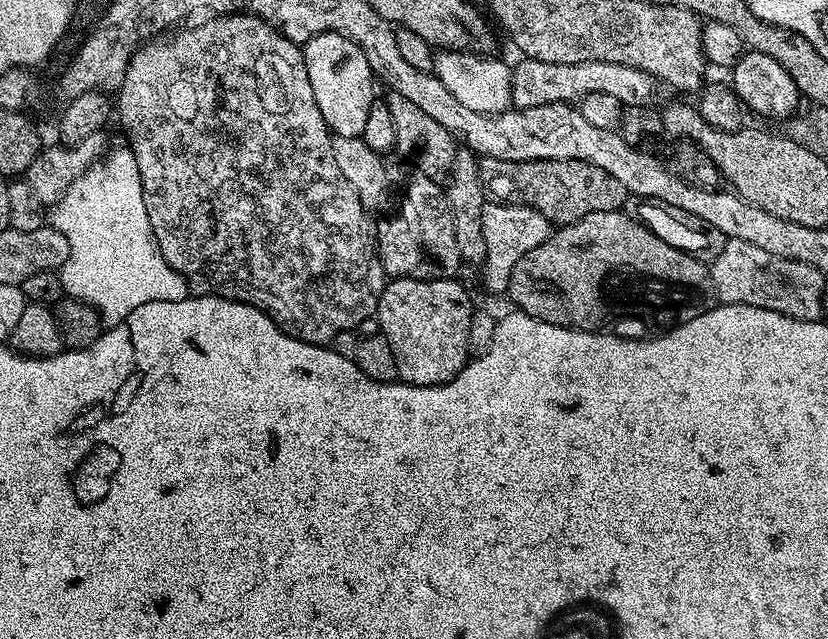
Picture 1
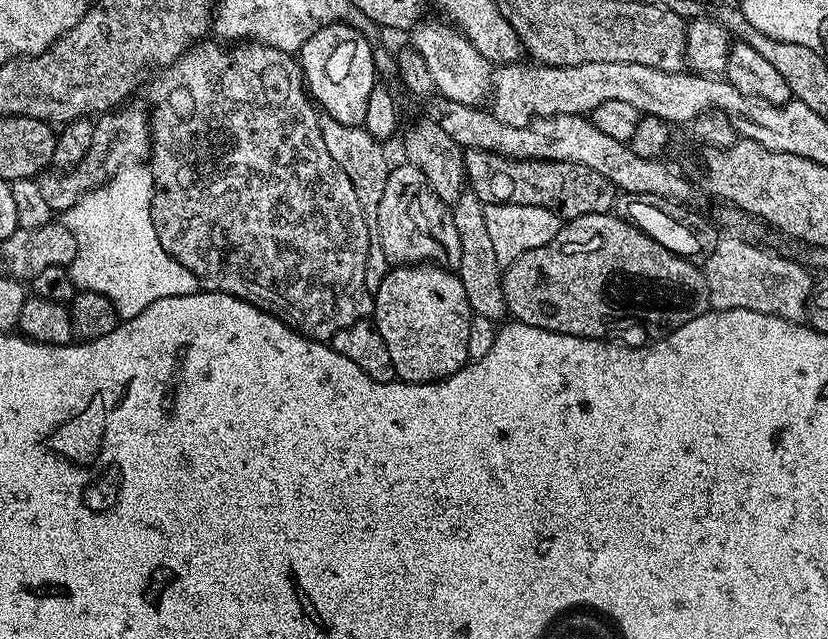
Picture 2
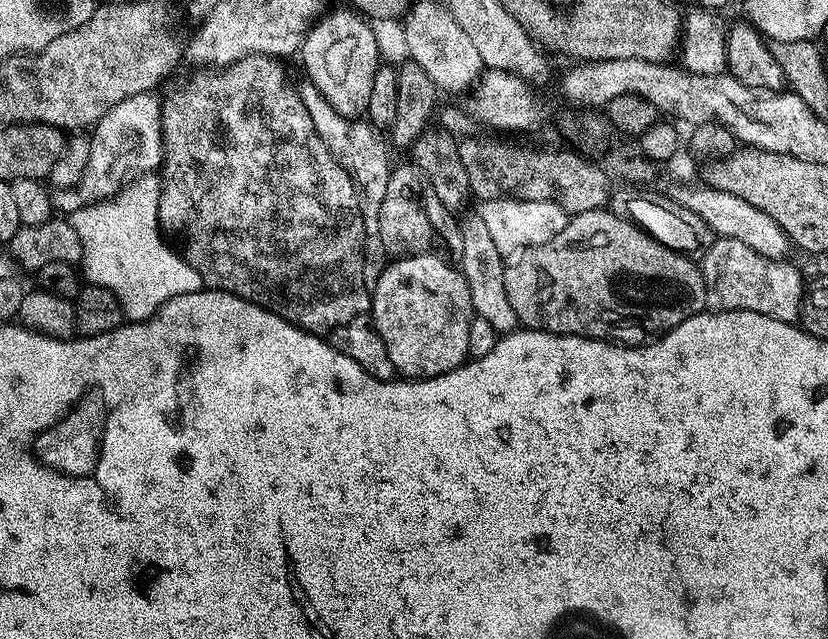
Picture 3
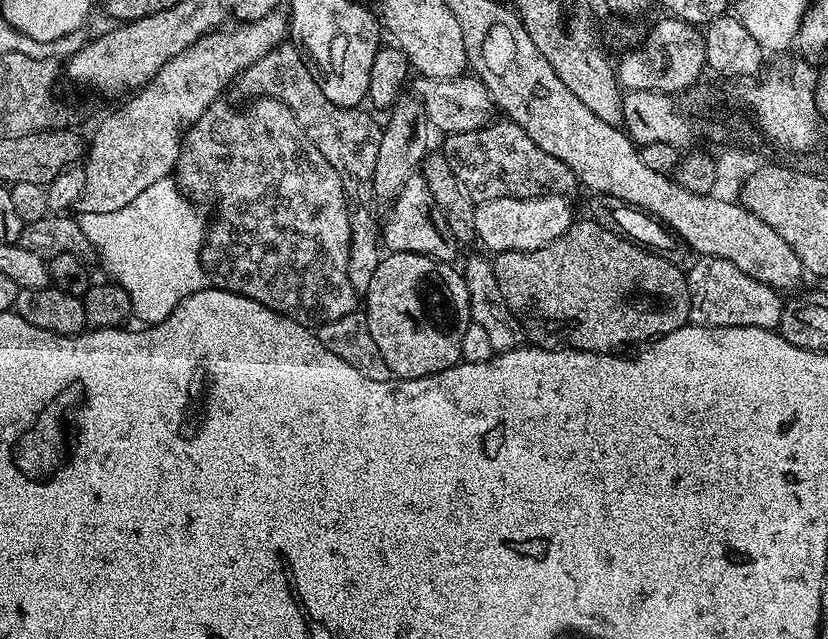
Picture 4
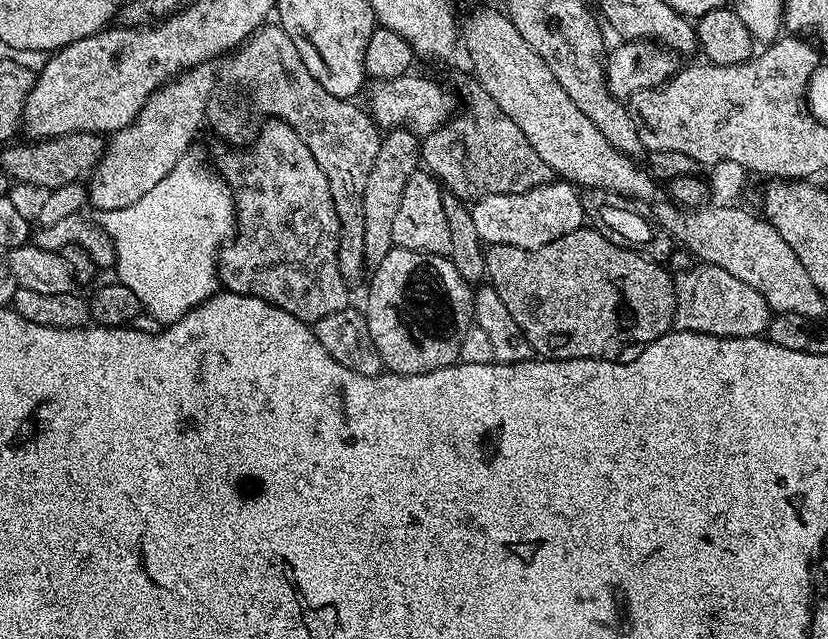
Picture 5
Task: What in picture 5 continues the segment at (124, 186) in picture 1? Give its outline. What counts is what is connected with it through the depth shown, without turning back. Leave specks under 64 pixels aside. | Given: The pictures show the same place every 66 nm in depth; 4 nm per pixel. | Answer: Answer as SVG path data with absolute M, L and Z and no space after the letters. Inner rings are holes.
M195 154L184 156L174 166L174 170L170 170L170 174L166 174L166 178L162 178L162 182L158 182L158 186L154 186L154 190L149 190L147 194L142 194L142 198L138 198L138 202L134 202L130 206L126 206L122 210L106 210L105 212L96 212L94 223L98 227L104 229L104 232L110 236L114 242L114 250L116 251L116 267L114 269L115 279L121 284L130 286L130 290L134 290L134 295L137 296L141 309L145 313L149 312L154 319L157 320L157 325L167 326L178 322L192 308L197 308L203 300L208 300L215 296L218 291L218 277L216 274L216 261L219 257L221 248L228 243L233 235L236 226L236 205L232 198L232 189L229 188L224 177L217 174L211 167L203 168L200 165L200 160Z

